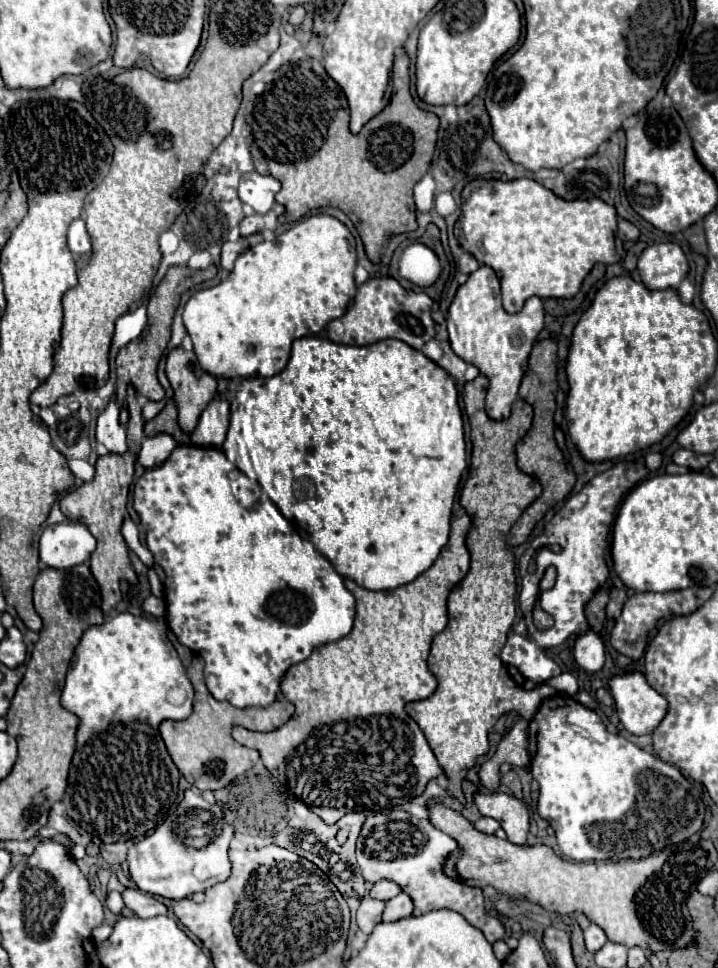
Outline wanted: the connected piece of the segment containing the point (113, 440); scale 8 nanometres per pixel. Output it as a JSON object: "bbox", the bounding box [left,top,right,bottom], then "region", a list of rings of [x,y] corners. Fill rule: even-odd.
{"bbox":[96,402,126,454],"region":[[[114,402],[100,414],[96,426],[96,440],[108,448],[112,454],[124,454],[126,446],[126,430],[118,422],[118,406]]]}

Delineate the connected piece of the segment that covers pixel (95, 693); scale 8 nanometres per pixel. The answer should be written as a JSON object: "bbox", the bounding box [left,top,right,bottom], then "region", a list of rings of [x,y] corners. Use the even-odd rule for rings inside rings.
{"bbox":[62,612,194,844],"region":[[[130,612],[106,618],[102,626],[84,632],[66,674],[62,706],[80,718],[76,732],[76,752],[70,766],[64,804],[68,816],[88,834],[96,834],[104,844],[144,838],[164,818],[174,814],[180,772],[174,766],[160,738],[158,726],[164,720],[186,720],[192,714],[194,690],[188,674],[166,638],[162,620],[146,620]]]}

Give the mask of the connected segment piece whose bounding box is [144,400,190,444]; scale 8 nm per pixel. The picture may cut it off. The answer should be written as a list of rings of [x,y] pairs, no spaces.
[[[170,400],[164,410],[144,426],[146,436],[158,436],[158,434],[170,434],[178,444],[190,444],[190,436],[184,434],[176,420],[176,404]]]

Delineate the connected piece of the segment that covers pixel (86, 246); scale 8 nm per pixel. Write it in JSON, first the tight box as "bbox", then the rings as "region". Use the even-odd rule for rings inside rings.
{"bbox":[68,220,92,256],"region":[[[74,220],[70,224],[70,230],[68,230],[68,248],[74,256],[82,256],[82,254],[88,254],[92,250],[92,240],[86,232],[86,226],[84,226],[84,220]]]}

